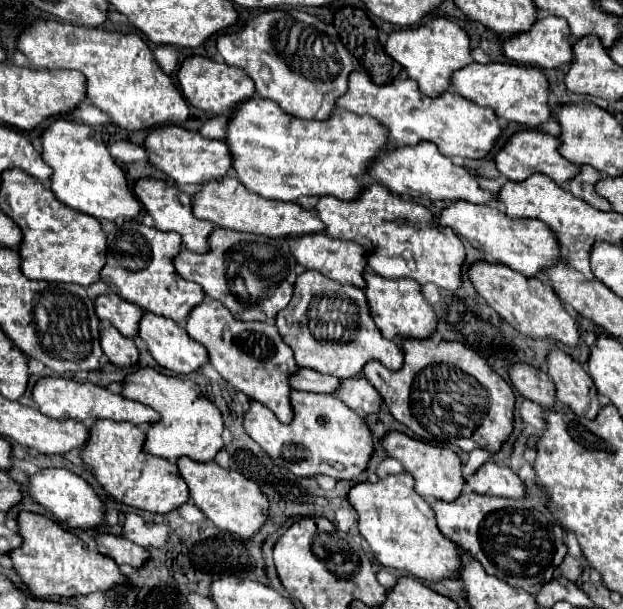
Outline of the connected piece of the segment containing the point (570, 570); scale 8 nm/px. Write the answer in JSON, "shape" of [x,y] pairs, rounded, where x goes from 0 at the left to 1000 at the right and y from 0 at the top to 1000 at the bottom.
{"shape":[[[913,910],[904,916],[904,923],[891,933],[891,943],[888,946],[904,946],[904,949],[910,949],[910,952],[917,952],[917,956],[926,956],[926,949],[929,949],[929,943],[933,943],[933,926],[929,926],[929,920],[923,920],[923,916],[917,916]]]}

